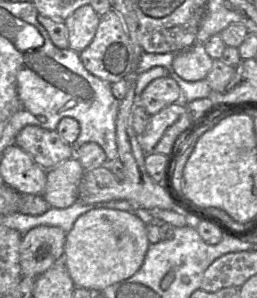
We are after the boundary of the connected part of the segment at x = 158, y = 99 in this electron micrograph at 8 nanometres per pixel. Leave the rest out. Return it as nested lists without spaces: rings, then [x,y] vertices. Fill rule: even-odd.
[[[160,77],[151,81],[138,97],[138,104],[152,116],[165,107],[180,102],[182,94],[177,82],[171,78]]]

